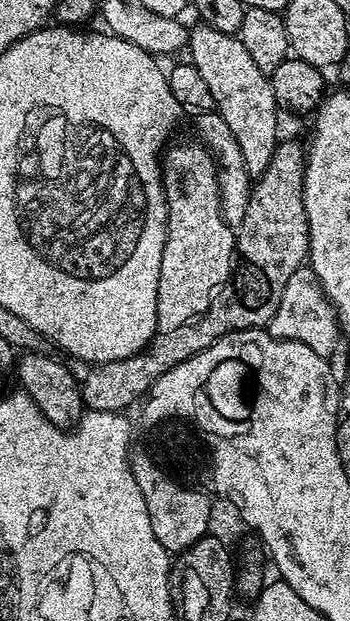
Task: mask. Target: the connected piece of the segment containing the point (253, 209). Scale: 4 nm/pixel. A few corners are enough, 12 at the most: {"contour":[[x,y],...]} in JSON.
{"contour":[[278,142],[235,251],[273,291],[226,285],[207,313],[92,366],[90,411],[122,412],[215,341],[264,328],[309,254],[306,148]]}

